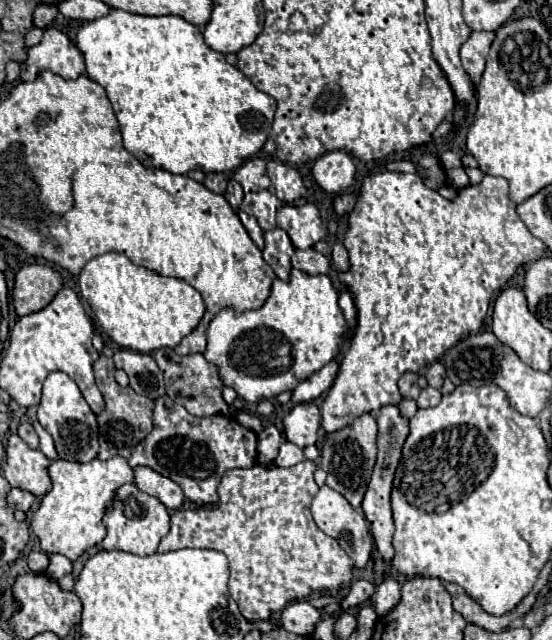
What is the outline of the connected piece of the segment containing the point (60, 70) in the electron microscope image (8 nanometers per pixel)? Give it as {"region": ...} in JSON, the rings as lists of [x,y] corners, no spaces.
{"region":[[[54,26],[44,30],[40,44],[28,48],[28,58],[24,60],[20,80],[30,82],[42,70],[52,70],[64,78],[78,78],[84,72],[84,54],[74,42]]]}

